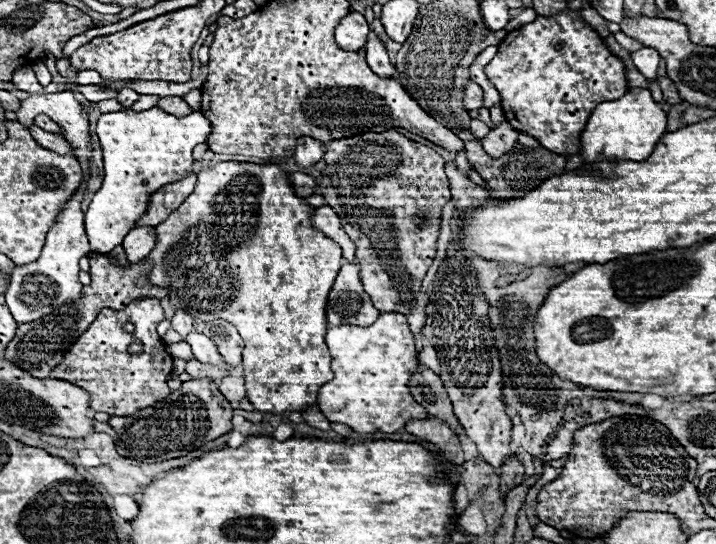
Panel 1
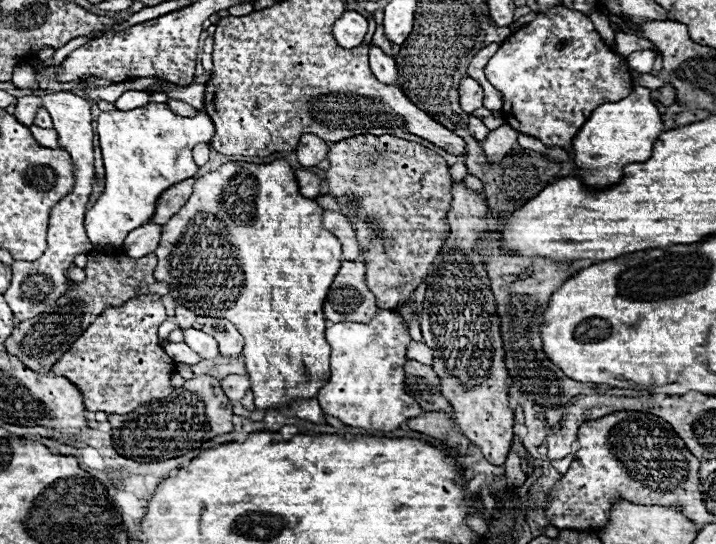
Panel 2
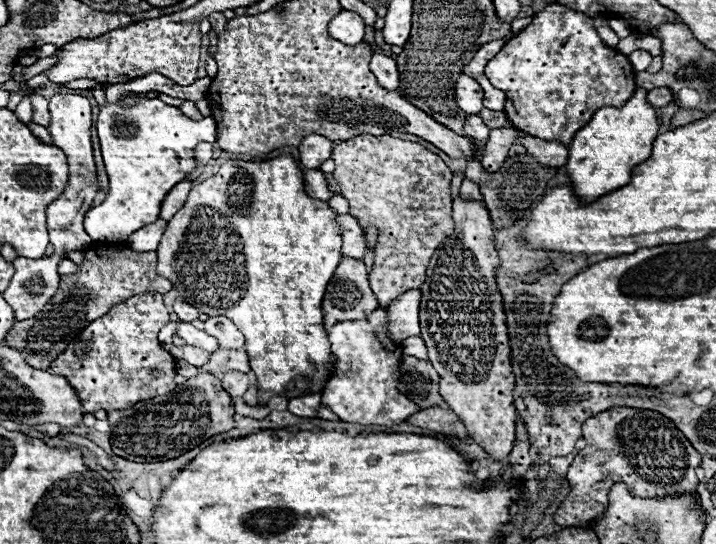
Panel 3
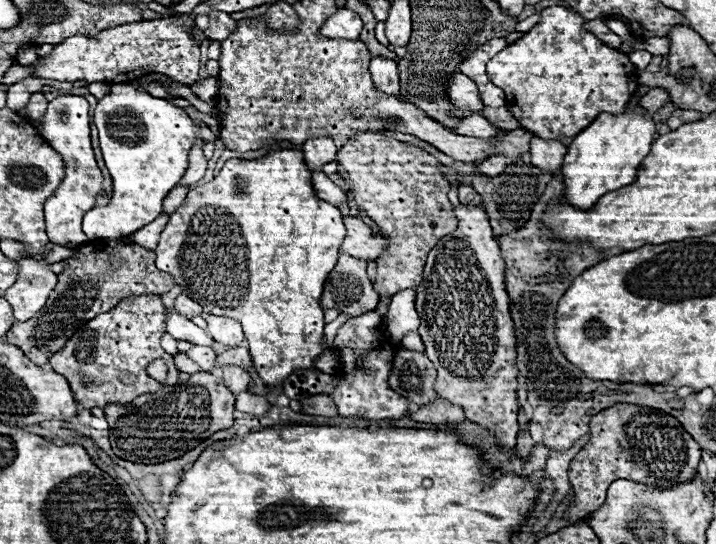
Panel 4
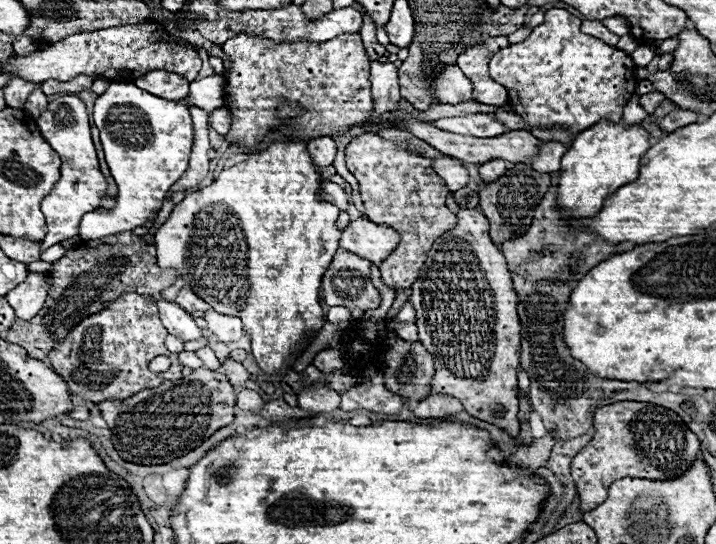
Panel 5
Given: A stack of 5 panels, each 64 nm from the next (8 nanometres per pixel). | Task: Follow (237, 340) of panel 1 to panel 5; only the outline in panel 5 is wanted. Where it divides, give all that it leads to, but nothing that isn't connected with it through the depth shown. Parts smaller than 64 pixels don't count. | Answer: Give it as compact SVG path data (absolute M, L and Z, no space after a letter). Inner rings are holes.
M206 310L204 320L208 322L208 328L212 334L216 334L222 342L236 342L242 336L242 322L236 316L220 314L216 310Z

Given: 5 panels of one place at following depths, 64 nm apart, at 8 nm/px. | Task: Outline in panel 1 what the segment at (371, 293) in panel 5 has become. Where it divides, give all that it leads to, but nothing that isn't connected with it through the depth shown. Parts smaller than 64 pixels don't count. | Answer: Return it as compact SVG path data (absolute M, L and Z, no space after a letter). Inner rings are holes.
M344 264L340 268L330 290L326 316L330 326L338 324L370 326L380 316L380 310L374 308L370 296L362 288L358 264Z

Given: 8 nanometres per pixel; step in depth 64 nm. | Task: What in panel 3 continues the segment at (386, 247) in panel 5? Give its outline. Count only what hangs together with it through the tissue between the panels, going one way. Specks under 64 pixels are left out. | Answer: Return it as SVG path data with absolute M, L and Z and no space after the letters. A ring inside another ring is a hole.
M344 214L344 216L338 216L336 218L344 232L342 232L342 238L344 238L344 244L342 244L342 256L350 256L350 258L364 258L368 246L366 246L366 236L364 236L364 230L362 226L358 224L358 220L350 214Z

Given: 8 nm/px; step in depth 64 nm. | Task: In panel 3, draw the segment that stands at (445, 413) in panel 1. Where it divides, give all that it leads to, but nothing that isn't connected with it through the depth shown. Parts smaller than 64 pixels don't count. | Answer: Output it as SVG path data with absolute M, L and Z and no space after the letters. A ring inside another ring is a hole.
M402 354L398 390L420 408L448 406L438 392L438 374L428 360L418 360L414 356Z

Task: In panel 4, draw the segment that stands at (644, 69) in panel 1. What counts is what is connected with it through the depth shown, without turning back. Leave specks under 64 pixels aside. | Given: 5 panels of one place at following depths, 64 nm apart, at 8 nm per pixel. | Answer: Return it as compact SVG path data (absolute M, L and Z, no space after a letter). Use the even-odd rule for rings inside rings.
M634 50L634 52L630 52L628 56L630 56L632 64L634 64L638 70L644 70L644 68L650 64L650 60L652 60L652 54L646 52L646 50Z

